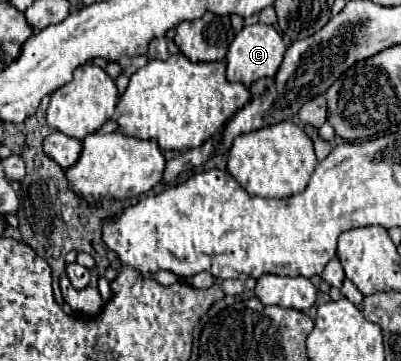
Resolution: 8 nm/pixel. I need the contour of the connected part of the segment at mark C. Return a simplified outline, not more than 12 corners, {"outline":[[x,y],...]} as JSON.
{"outline":[[244,26],[226,54],[228,82],[272,78],[284,58],[282,36]]}

